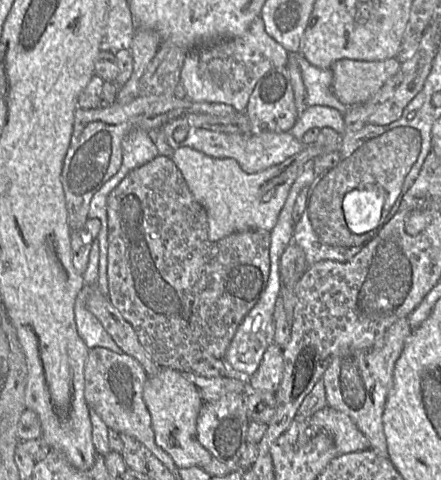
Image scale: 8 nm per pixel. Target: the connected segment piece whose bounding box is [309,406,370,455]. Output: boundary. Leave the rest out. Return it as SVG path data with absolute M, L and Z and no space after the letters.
M329 406L315 412L309 425L328 432L334 441L338 455L358 453L370 449L367 437L346 414Z

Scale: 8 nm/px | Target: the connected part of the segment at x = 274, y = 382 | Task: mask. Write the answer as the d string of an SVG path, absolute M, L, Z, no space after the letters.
M271 343L264 352L256 372L247 379L250 390L275 394L283 377L282 348Z

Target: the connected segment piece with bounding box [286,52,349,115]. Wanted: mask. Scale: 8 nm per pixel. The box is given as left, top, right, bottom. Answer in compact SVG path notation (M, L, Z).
M289 53L286 66L296 64L299 67L306 90L306 102L308 106L322 105L333 107L344 115L349 106L340 102L334 95L331 85L333 75L330 70L319 69L311 65L300 53Z

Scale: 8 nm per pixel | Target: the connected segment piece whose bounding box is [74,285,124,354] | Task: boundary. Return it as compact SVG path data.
M85 285L80 290L75 302L74 311L78 334L89 349L103 347L115 353L124 354L101 322L87 309L86 302L90 291L91 287Z

